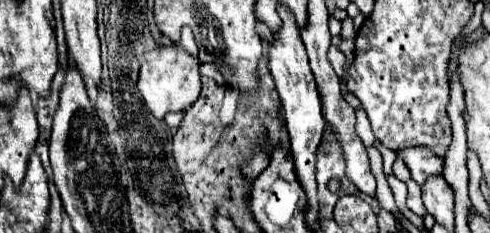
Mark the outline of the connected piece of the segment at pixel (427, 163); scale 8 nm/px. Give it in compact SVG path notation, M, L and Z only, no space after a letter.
M427 146L407 148L397 154L399 154L399 158L403 158L403 162L407 164L409 172L411 172L411 178L417 184L423 184L429 176L443 172L443 158L437 158L437 154L429 154Z

